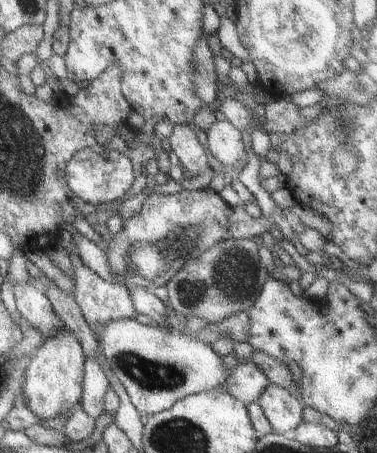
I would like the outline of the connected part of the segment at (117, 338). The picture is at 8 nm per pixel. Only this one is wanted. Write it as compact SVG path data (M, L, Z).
M135 318L109 321L97 337L100 348L115 377L121 381L131 403L135 405L140 416L146 419L151 414L169 409L177 400L194 393L206 392L213 388L221 388L223 381L229 377L230 371L223 367L222 357L219 357L211 345L197 338L186 336L177 330L164 330L159 326L141 324Z

